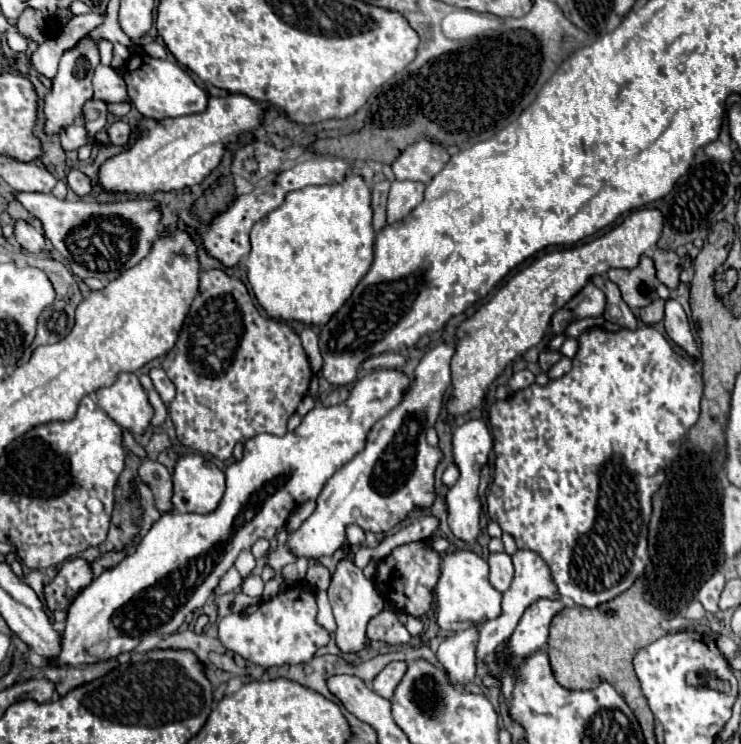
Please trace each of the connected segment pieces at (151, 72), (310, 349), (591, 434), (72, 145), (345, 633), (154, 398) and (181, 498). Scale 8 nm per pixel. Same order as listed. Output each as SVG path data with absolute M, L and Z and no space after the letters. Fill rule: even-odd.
M138 52L128 58L128 64L122 70L122 76L128 86L130 102L146 118L156 118L156 120L178 118L178 116L204 112L208 106L208 94L190 78L190 74L182 66L174 62L156 60L156 58L150 58L148 54Z
M306 326L300 334L300 340L302 340L302 346L308 354L308 360L310 360L310 366L314 372L318 372L322 368L322 354L320 354L320 348L318 348L318 334Z
M642 326L636 330L622 328L618 332L606 332L602 328L590 328L580 338L580 350L574 356L574 366L562 378L548 382L546 386L532 384L506 400L496 400L490 406L490 424L494 436L494 480L488 492L488 514L492 520L500 524L502 530L510 532L516 538L520 550L532 550L542 556L548 564L552 580L556 584L556 592L560 596L572 598L576 604L586 608L596 608L618 594L626 592L638 576L644 574L648 564L648 522L652 514L652 494L664 482L666 466L674 462L680 452L680 444L684 434L696 424L700 414L700 398L702 398L702 376L682 354L678 354L668 338L664 338L656 328Z
M70 124L60 134L60 144L66 152L78 150L82 144L86 144L86 140L88 140L88 134L86 134L86 128L82 124Z
M340 560L336 564L334 574L332 574L332 582L330 582L330 588L328 588L328 598L330 598L332 610L334 610L334 616L336 616L336 624L338 624L336 644L344 652L358 652L368 642L368 638L366 638L368 620L384 608L382 596L378 594L374 582L368 580L354 562Z
M150 390L150 392L148 392L148 398L150 398L150 404L154 406L154 418L152 418L152 426L160 426L160 424L164 424L166 416L168 416L168 410L166 410L164 402L160 400L158 392L156 392L156 390Z
M200 454L182 456L172 472L176 512L212 512L224 496L224 472Z

